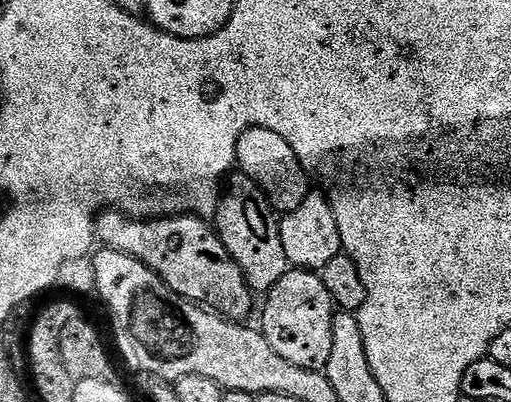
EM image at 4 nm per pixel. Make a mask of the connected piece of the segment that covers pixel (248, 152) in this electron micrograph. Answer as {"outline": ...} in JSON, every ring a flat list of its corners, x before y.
{"outline":[[249,127,236,145,234,157,237,170,256,181,259,189,270,199,275,212,285,213,292,209,300,209,300,205,304,205,304,201,310,195,311,176,303,169,296,153,292,153,292,145,284,141,280,133,272,133,272,129]]}

